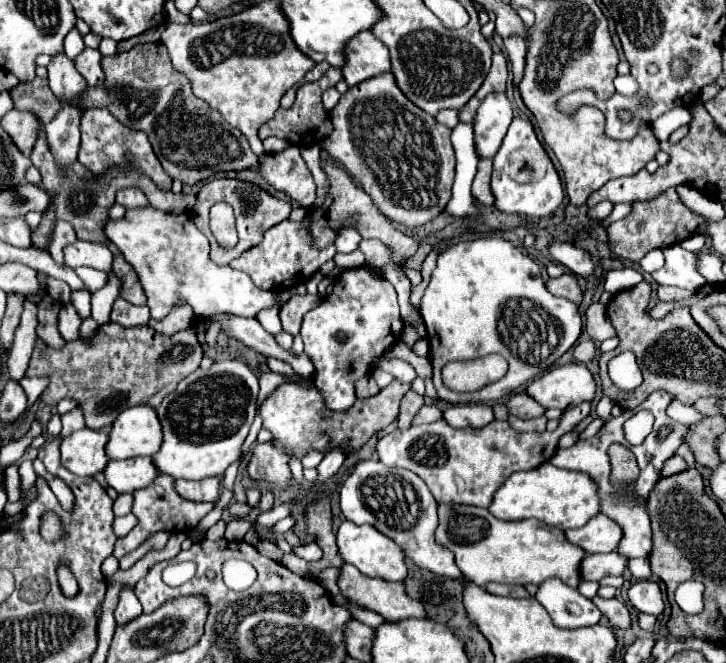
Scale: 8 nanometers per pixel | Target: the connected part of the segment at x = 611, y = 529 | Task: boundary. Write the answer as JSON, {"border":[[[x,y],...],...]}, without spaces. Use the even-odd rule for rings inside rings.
{"border":[[[597,515],[587,525],[565,531],[565,535],[571,543],[583,547],[587,553],[611,553],[617,551],[623,531],[607,515]]]}

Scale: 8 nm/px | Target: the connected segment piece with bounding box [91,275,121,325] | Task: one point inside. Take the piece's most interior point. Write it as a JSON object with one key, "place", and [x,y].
{"place":[101,301]}

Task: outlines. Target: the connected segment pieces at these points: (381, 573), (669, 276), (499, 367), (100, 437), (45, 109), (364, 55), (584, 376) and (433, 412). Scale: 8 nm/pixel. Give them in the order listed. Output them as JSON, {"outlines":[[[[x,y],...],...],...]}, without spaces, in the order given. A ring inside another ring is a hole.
{"outlines":[[[[343,521],[337,531],[337,545],[339,545],[341,557],[347,563],[355,565],[363,575],[381,577],[385,581],[403,581],[407,577],[403,549],[393,539],[387,539],[387,535],[379,533],[371,525],[355,525],[351,521]]],[[[679,245],[665,247],[665,265],[657,269],[655,279],[659,285],[673,285],[689,291],[697,291],[707,283],[697,271],[697,255]]],[[[487,355],[483,359],[456,361],[443,367],[443,383],[451,391],[473,392],[501,379],[507,371],[507,361],[501,355]]],[[[81,429],[63,439],[61,443],[61,463],[75,475],[95,477],[103,473],[103,467],[111,461],[105,453],[107,433]]],[[[35,77],[31,83],[17,85],[13,89],[13,101],[15,107],[21,111],[31,109],[43,125],[47,125],[53,119],[53,115],[57,115],[61,109],[61,103],[55,99],[47,81],[39,77]]],[[[363,31],[347,43],[347,65],[341,69],[349,87],[391,71],[389,49],[371,33]]],[[[567,363],[553,367],[543,377],[535,379],[527,387],[527,393],[543,403],[545,409],[557,407],[567,411],[583,401],[593,401],[595,381],[583,363]]],[[[425,405],[421,407],[421,411],[415,415],[415,421],[413,425],[421,425],[421,423],[433,423],[433,421],[439,421],[443,419],[443,411],[435,405]]]]}

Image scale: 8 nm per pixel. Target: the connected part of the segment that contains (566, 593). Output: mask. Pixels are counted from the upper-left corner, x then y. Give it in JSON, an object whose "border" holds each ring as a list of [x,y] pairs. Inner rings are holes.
{"border":[[[561,579],[543,581],[535,599],[547,609],[553,623],[561,629],[597,625],[601,619],[601,611],[593,605],[593,601],[583,597],[577,589],[567,587]]]}

